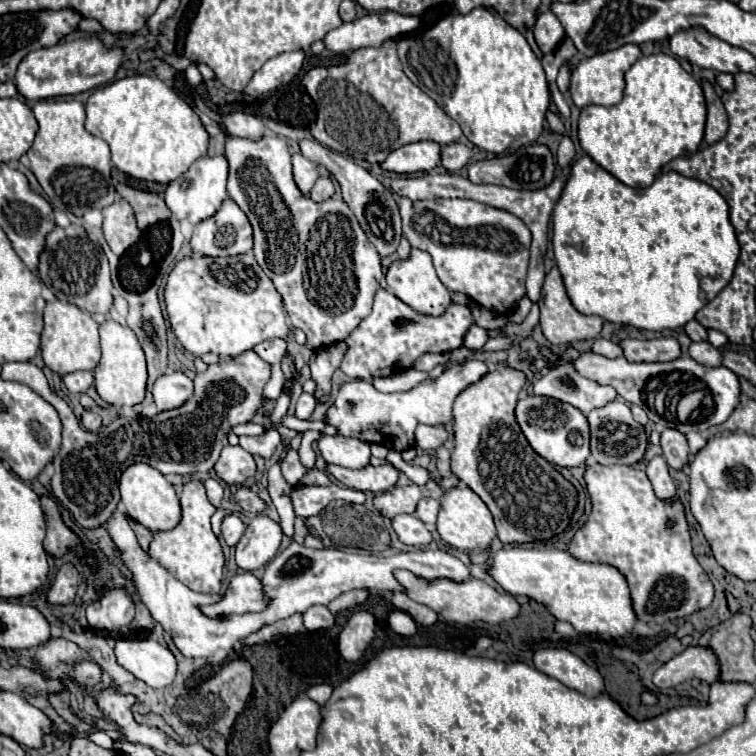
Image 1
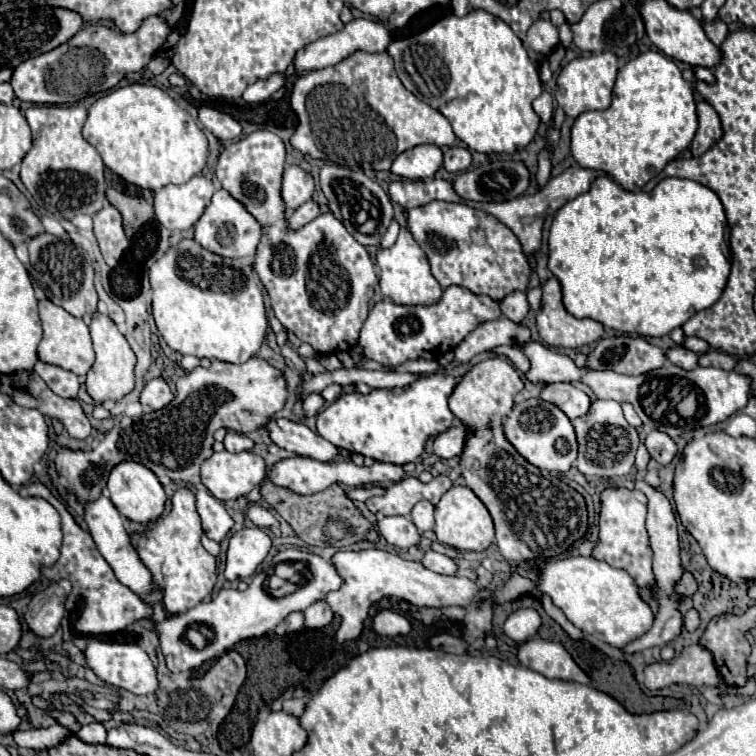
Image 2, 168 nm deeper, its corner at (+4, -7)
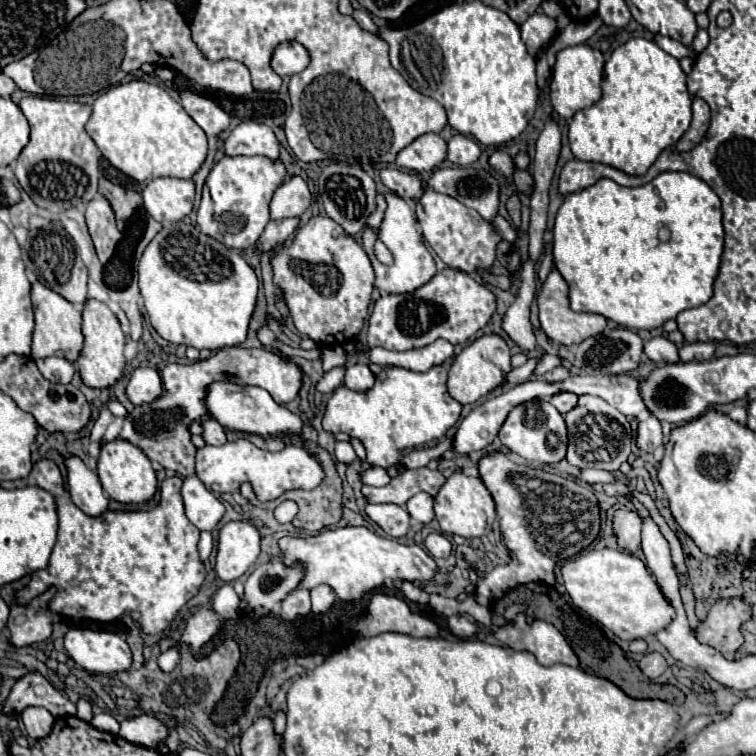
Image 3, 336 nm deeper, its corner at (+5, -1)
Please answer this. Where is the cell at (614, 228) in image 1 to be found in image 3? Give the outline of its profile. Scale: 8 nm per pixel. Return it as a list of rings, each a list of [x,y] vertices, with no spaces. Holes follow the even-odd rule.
[[[664,171],[658,177],[654,177],[650,183],[640,185],[640,187],[622,187],[614,183],[612,179],[600,179],[592,187],[576,191],[564,199],[556,213],[554,221],[554,243],[552,243],[552,255],[554,255],[554,265],[560,271],[560,275],[568,283],[568,297],[570,297],[570,307],[572,311],[588,311],[588,313],[598,313],[604,315],[606,319],[612,319],[614,323],[626,327],[626,329],[656,329],[662,327],[668,319],[676,319],[676,315],[684,309],[692,309],[698,305],[704,305],[712,297],[712,285],[714,279],[718,277],[720,271],[720,261],[722,261],[722,249],[724,249],[724,227],[722,227],[722,209],[720,209],[720,197],[704,183],[702,179],[690,175],[690,173],[674,173],[674,171]],[[662,227],[670,229],[670,239],[660,241],[658,231]]]

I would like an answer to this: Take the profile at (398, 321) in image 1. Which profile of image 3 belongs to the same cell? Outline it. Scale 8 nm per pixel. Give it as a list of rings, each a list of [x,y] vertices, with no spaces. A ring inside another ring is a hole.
[[[444,269],[436,273],[426,285],[404,295],[382,295],[368,319],[366,341],[368,347],[384,347],[390,351],[420,349],[436,339],[446,339],[452,345],[464,343],[476,331],[480,331],[496,313],[494,293],[474,281],[468,273],[456,269]]]

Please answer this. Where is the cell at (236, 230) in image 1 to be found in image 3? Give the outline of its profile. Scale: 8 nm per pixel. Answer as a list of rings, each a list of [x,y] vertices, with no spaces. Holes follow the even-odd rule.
[[[224,157],[222,161],[218,161],[216,165],[214,165],[214,169],[210,171],[210,175],[208,175],[208,179],[206,179],[205,186],[202,190],[202,196],[200,201],[200,206],[197,210],[197,225],[198,225],[198,211],[212,211],[212,205],[214,205],[214,213],[212,213],[212,221],[216,223],[214,225],[214,239],[218,239],[220,243],[224,243],[224,245],[228,245],[228,247],[232,247],[232,249],[248,249],[248,247],[252,247],[252,245],[256,245],[256,241],[260,239],[260,235],[264,233],[264,227],[268,225],[268,221],[270,221],[270,199],[272,199],[272,193],[274,193],[274,189],[284,181],[284,177],[286,177],[286,169],[284,169],[284,165],[280,163],[280,161],[266,161],[266,157]]]

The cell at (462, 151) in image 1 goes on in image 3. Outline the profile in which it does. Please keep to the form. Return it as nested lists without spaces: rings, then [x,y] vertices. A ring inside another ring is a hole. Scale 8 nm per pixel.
[[[454,135],[448,141],[448,159],[454,165],[466,167],[470,163],[474,163],[480,157],[480,147],[474,139],[466,137],[466,135]]]

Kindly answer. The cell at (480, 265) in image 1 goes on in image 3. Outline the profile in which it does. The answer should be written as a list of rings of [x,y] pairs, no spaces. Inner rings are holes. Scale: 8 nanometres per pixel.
[[[426,189],[426,193],[416,201],[416,219],[422,227],[422,235],[428,245],[436,251],[436,255],[452,269],[472,273],[472,271],[492,271],[496,261],[496,249],[502,241],[514,243],[516,231],[514,227],[496,213],[494,219],[484,219],[474,209],[468,209],[460,201],[450,195]]]

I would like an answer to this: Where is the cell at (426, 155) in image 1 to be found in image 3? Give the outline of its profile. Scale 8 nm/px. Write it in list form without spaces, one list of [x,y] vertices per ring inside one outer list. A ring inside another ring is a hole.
[[[426,133],[414,139],[408,147],[404,147],[398,153],[396,165],[418,173],[426,173],[438,167],[444,159],[446,159],[446,141],[436,133]]]

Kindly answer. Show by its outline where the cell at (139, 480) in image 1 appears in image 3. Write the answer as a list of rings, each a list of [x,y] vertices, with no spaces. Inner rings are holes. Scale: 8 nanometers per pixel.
[[[122,439],[108,441],[102,447],[100,457],[98,457],[98,477],[100,477],[100,483],[106,491],[106,495],[124,505],[142,505],[142,503],[150,501],[158,489],[156,473],[152,469],[150,459],[138,447],[134,447],[128,441],[122,441]]]

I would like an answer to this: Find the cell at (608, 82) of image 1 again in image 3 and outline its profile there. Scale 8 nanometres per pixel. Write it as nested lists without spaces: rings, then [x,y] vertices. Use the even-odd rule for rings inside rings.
[[[574,45],[566,47],[558,53],[556,65],[552,71],[552,83],[550,83],[550,101],[554,111],[570,119],[576,111],[592,107],[602,99],[602,73],[604,73],[604,55],[598,49],[592,49],[588,45]]]

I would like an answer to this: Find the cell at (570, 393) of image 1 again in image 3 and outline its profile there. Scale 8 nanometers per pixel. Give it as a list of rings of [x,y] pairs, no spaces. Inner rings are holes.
[[[560,391],[560,393],[556,393],[556,395],[550,397],[550,403],[564,415],[564,413],[568,413],[568,411],[572,411],[576,407],[578,395],[570,393],[570,391]]]

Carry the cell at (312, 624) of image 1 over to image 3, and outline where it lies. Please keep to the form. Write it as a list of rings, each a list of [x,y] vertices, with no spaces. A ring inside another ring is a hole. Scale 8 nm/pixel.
[[[318,585],[310,589],[310,595],[312,595],[312,613],[326,613],[336,601],[334,591],[328,585]]]

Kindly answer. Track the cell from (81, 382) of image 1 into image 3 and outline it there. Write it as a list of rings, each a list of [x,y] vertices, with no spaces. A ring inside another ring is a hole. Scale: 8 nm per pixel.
[[[46,357],[46,359],[36,359],[36,365],[42,373],[44,379],[50,383],[60,383],[68,385],[74,377],[74,365],[62,357]]]

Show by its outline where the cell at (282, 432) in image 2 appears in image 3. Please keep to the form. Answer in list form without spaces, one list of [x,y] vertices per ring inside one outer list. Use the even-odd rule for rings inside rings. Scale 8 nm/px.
[[[214,383],[206,395],[206,407],[212,417],[222,423],[226,429],[254,433],[260,437],[286,437],[286,435],[302,435],[304,421],[300,415],[292,413],[290,409],[278,405],[270,393],[260,387],[240,387],[234,383]]]

